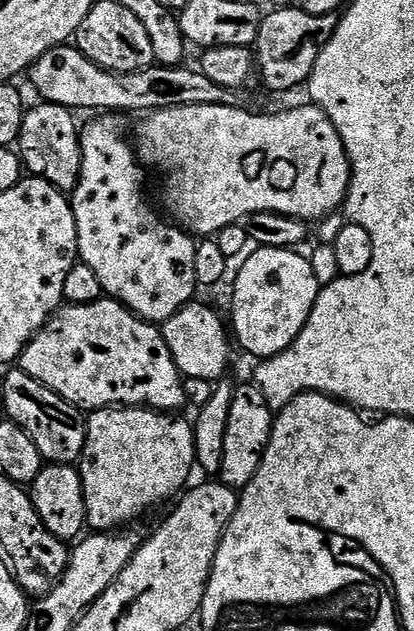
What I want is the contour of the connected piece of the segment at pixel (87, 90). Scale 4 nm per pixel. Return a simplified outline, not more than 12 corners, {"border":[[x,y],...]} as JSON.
{"border":[[75,45],[30,68],[45,103],[88,113],[244,107],[199,69],[99,67]]}

